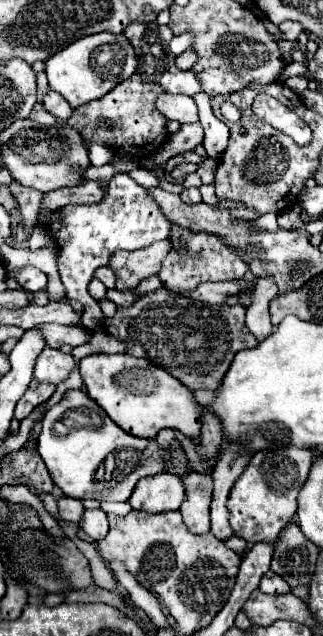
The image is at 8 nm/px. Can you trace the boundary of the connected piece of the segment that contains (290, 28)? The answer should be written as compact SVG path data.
M283 22L283 24L279 24L279 30L281 30L281 34L285 36L285 40L295 42L303 28L301 28L301 24L295 24L295 22Z

